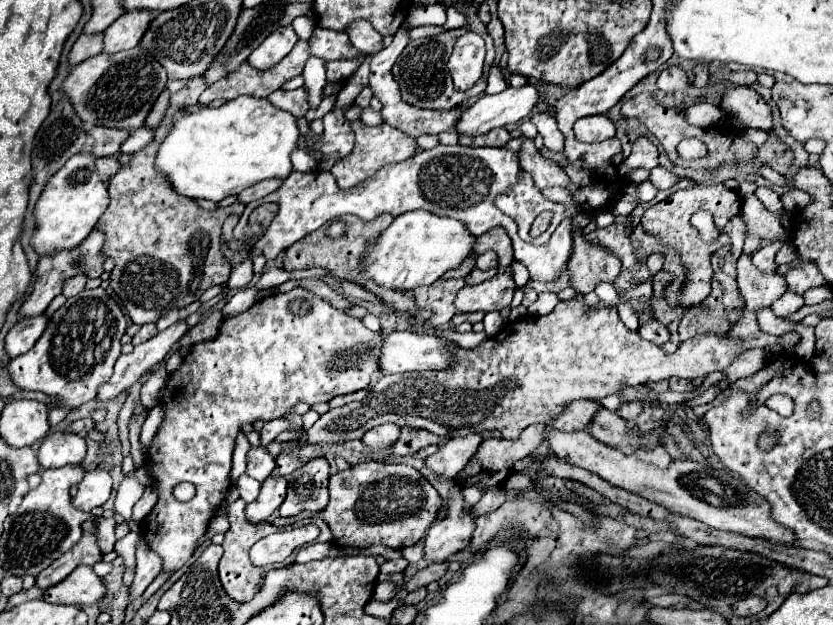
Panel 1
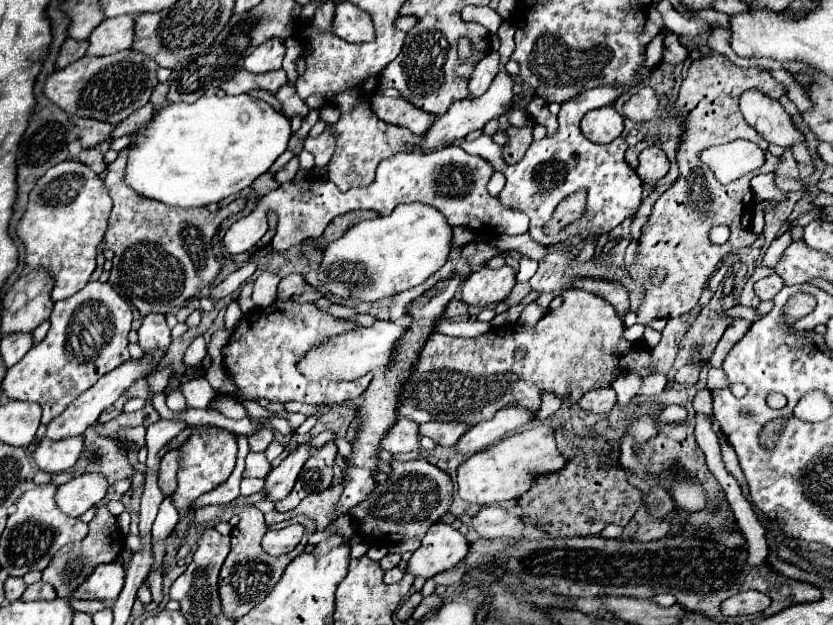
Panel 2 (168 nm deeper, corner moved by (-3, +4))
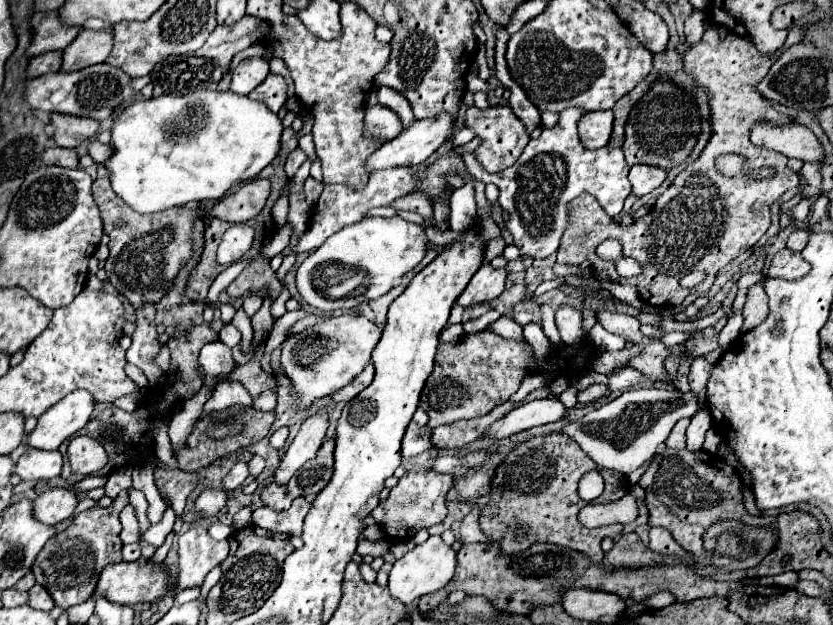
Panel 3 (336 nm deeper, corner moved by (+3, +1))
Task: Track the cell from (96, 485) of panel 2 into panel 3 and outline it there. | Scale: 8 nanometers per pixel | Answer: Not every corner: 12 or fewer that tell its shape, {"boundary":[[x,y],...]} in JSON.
{"boundary":[[48,488],[34,500],[34,516],[44,524],[72,518],[76,490]]}

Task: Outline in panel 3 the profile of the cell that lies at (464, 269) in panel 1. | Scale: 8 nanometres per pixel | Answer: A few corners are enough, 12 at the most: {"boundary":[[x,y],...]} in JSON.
{"boundary":[[504,238],[490,240],[484,246],[484,262],[490,262],[494,256],[500,256]]}

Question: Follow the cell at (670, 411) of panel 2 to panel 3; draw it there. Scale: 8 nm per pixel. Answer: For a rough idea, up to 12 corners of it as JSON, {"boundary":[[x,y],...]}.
{"boundary":[[690,418],[678,420],[672,428],[668,448],[684,448]]}

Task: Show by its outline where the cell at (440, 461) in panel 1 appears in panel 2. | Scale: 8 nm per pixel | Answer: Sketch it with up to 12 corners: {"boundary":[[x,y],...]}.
{"boundary":[[500,409],[456,443],[462,455],[494,445],[532,423],[538,411]]}

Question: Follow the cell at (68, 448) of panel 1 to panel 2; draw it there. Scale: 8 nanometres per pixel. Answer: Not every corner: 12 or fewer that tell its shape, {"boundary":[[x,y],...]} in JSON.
{"boundary":[[82,437],[40,439],[34,463],[54,475],[74,467]]}

